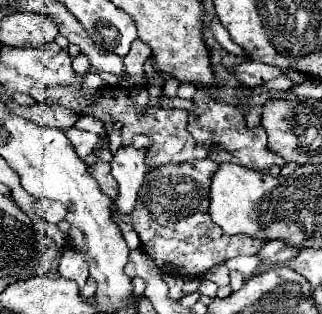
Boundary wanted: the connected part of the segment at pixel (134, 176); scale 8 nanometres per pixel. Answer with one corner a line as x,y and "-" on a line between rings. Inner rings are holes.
138,135
132,139
132,145
120,147
114,159
110,161
112,177
118,183
116,207
122,215
130,215
138,201
138,189
146,175
144,165
144,149
148,147
148,137

